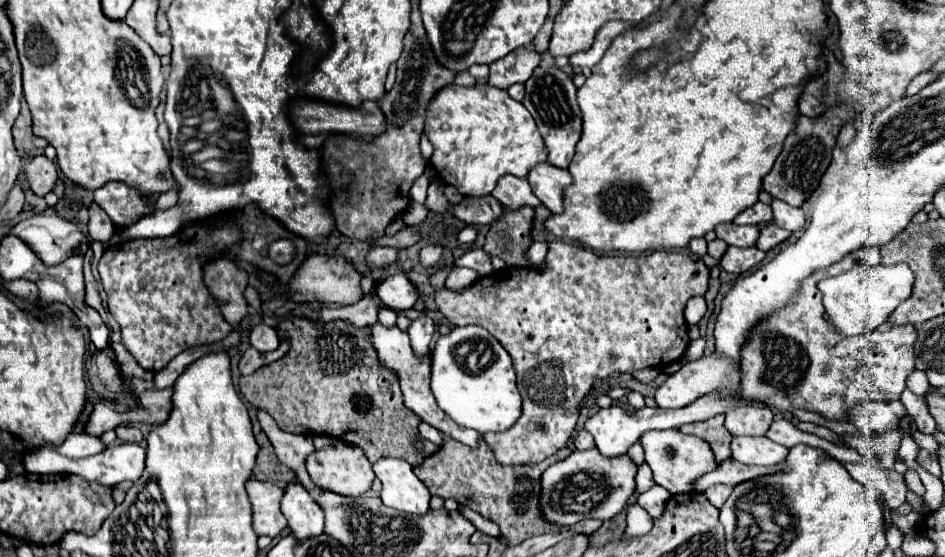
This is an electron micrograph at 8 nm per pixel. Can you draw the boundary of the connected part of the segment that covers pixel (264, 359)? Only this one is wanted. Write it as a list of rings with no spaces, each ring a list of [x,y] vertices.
[[[282,343],[282,345],[280,345],[276,351],[272,351],[272,353],[260,353],[260,351],[256,351],[254,347],[248,347],[248,349],[244,351],[240,363],[238,363],[240,375],[250,375],[250,373],[254,373],[254,371],[260,369],[262,365],[280,359],[286,351],[288,351],[288,343]]]

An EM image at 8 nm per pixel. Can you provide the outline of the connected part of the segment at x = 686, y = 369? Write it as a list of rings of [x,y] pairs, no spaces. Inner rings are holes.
[[[710,355],[710,357],[702,357],[698,361],[690,361],[684,363],[682,369],[678,369],[676,373],[672,373],[658,389],[656,389],[656,405],[658,407],[684,407],[692,401],[696,401],[698,397],[718,389],[718,387],[726,387],[726,383],[734,383],[734,387],[738,387],[740,391],[740,383],[738,383],[738,375],[740,369],[738,367],[730,367],[730,363],[726,363],[726,359],[718,359],[718,355]]]

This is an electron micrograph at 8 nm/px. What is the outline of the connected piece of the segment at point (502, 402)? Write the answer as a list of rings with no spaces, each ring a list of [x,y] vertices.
[[[480,325],[452,327],[450,333],[438,337],[432,349],[432,393],[448,417],[478,433],[506,431],[522,413],[512,357],[500,341]]]

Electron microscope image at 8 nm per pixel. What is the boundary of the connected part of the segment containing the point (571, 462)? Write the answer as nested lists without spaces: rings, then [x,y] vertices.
[[[596,447],[590,451],[574,451],[570,457],[550,465],[542,473],[542,491],[538,501],[542,519],[552,525],[556,523],[558,527],[574,525],[584,519],[612,519],[626,507],[634,493],[636,469],[638,467],[628,459],[628,455],[606,459]]]

